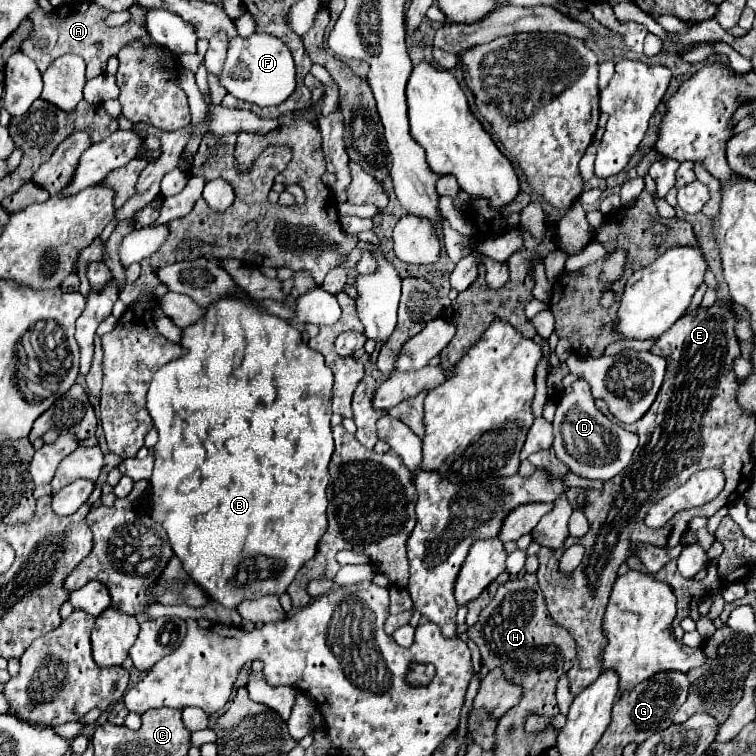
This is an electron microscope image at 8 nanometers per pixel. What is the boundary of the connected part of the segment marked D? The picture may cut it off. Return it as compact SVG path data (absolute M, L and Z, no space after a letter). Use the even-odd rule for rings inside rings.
M578 378L572 386L568 386L558 402L556 416L554 416L554 450L564 464L568 464L570 472L580 478L608 482L620 470L628 466L632 454L638 446L638 436L624 430L622 426L608 420L596 406L590 394L588 384Z

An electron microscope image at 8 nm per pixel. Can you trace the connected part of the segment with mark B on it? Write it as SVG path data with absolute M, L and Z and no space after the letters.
M224 296L216 300L216 304L210 304L206 308L206 314L182 330L182 340L186 354L178 360L168 362L162 366L148 388L148 414L154 422L154 428L158 430L158 442L154 446L154 474L150 478L152 486L152 518L158 520L164 530L168 532L168 540L174 548L174 554L182 560L184 570L190 574L190 578L206 590L206 594L220 602L226 608L236 608L244 600L256 600L266 594L280 596L286 592L288 584L294 580L296 572L302 568L306 560L310 560L316 554L316 544L320 536L326 530L326 486L328 486L328 464L330 456L334 452L334 442L330 434L330 416L332 416L332 384L334 374L326 366L324 356L320 352L314 352L304 340L298 328L284 322L278 316L268 314L262 306L256 306L256 302L248 296Z

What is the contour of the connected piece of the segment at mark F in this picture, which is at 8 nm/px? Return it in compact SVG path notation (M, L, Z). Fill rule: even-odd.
M254 32L248 38L234 36L228 48L228 58L220 72L220 86L226 88L234 98L252 102L256 106L266 106L266 102L284 102L296 88L296 68L292 54L284 46L284 42L276 40L276 36L268 36L264 32Z

